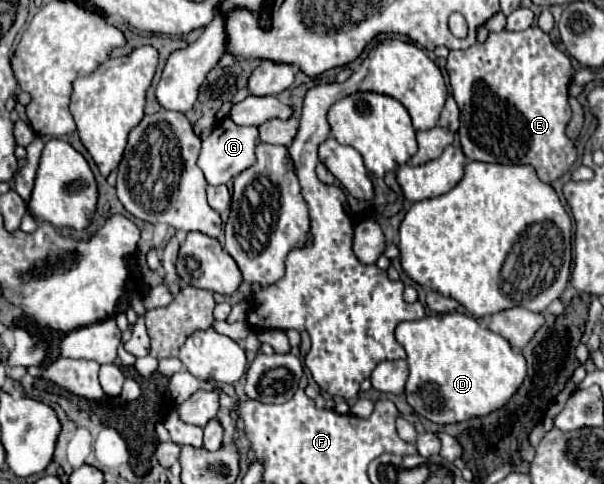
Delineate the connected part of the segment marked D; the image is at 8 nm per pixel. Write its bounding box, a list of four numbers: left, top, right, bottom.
[396,313,526,423]

